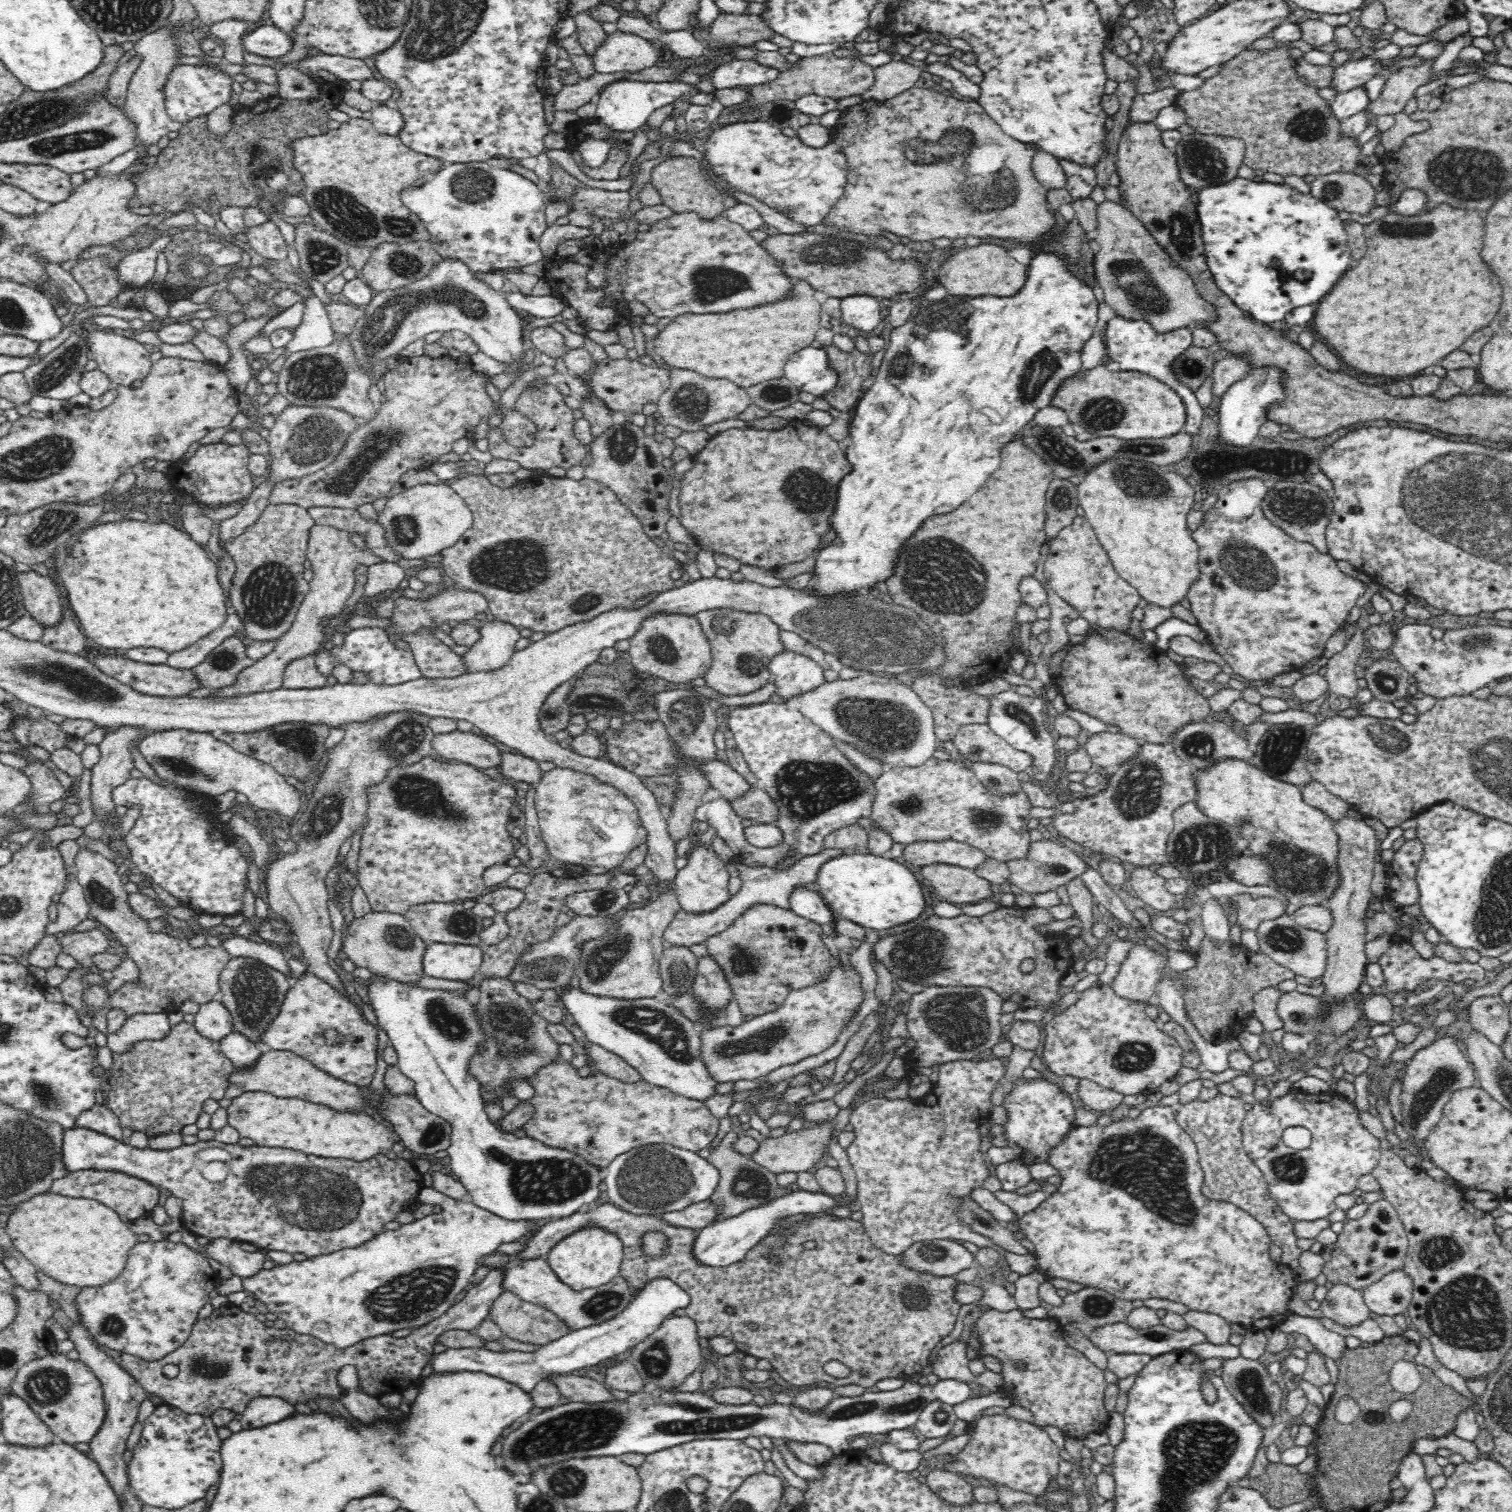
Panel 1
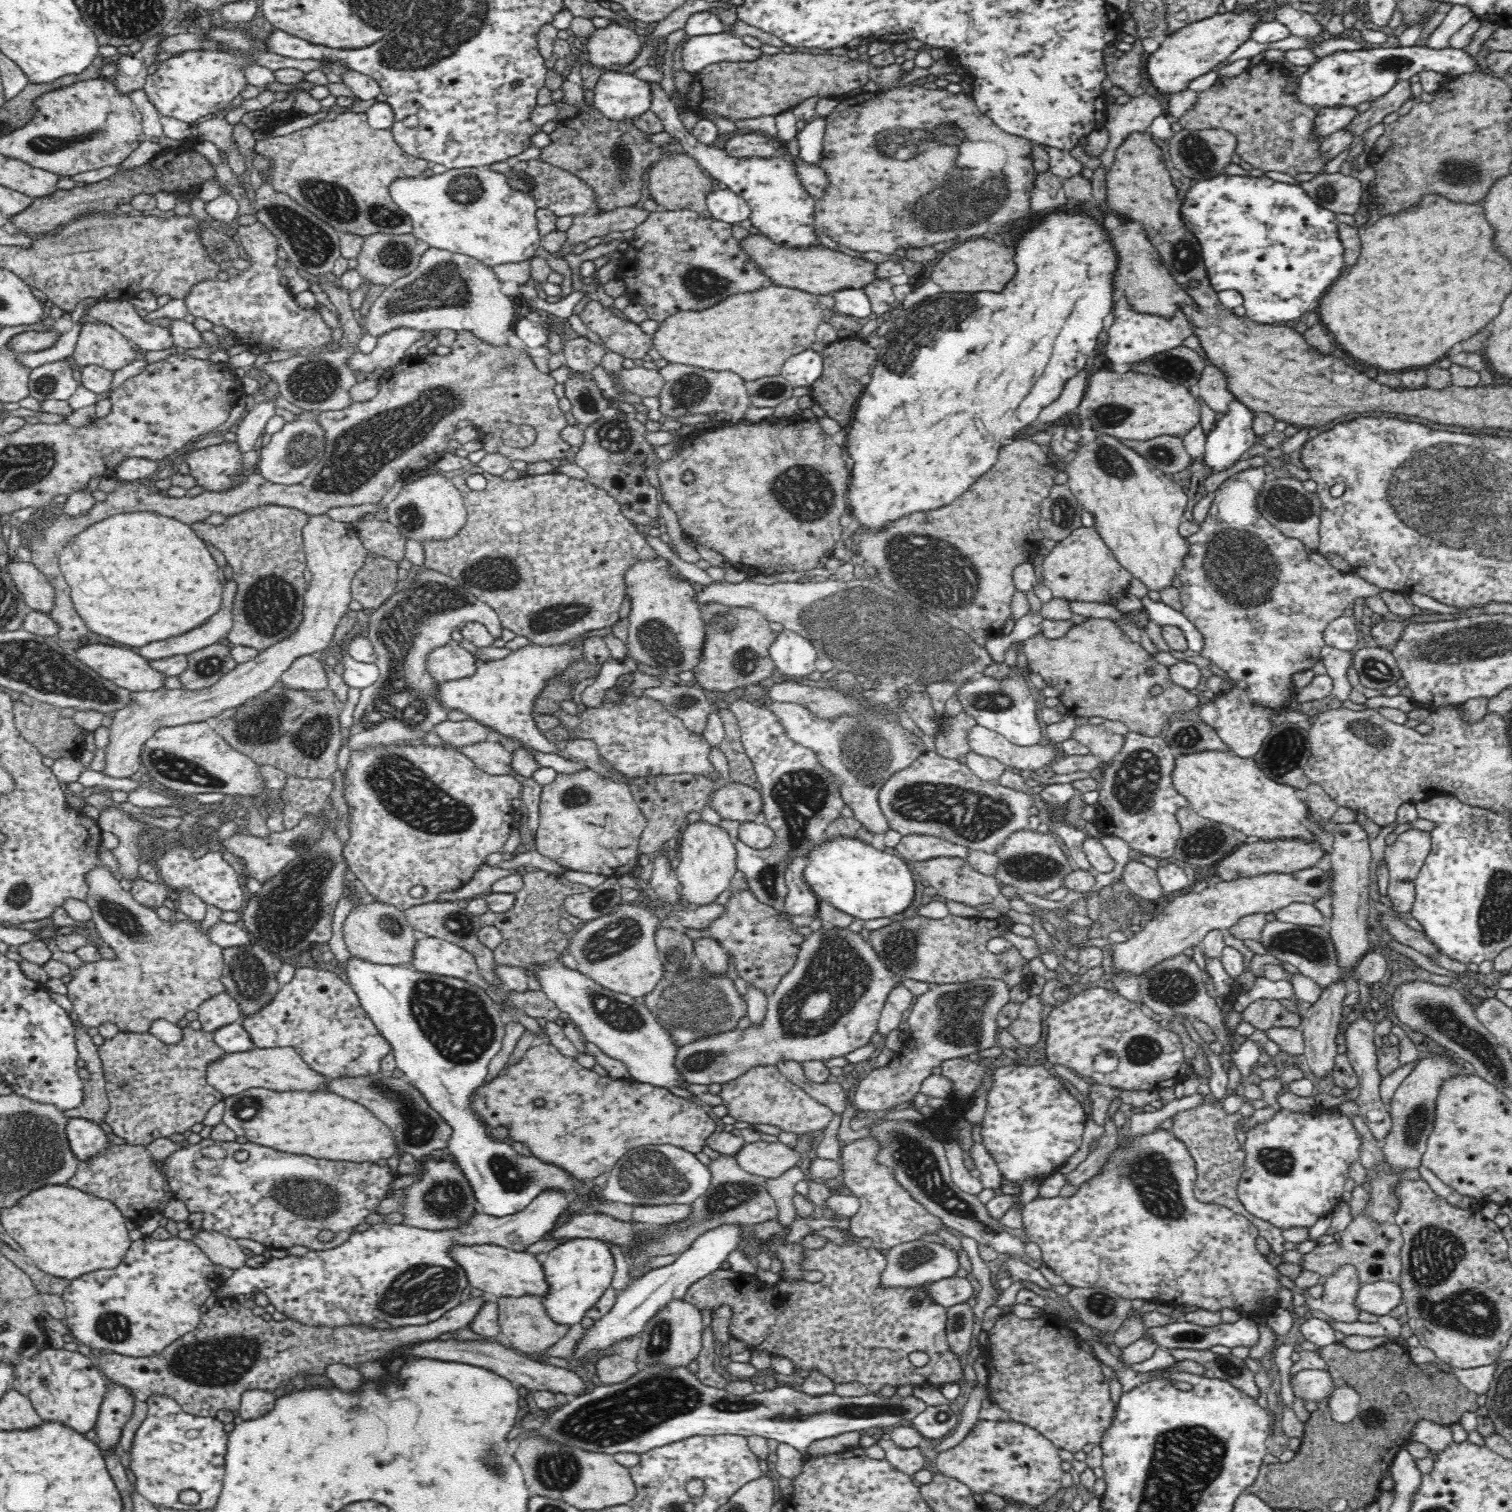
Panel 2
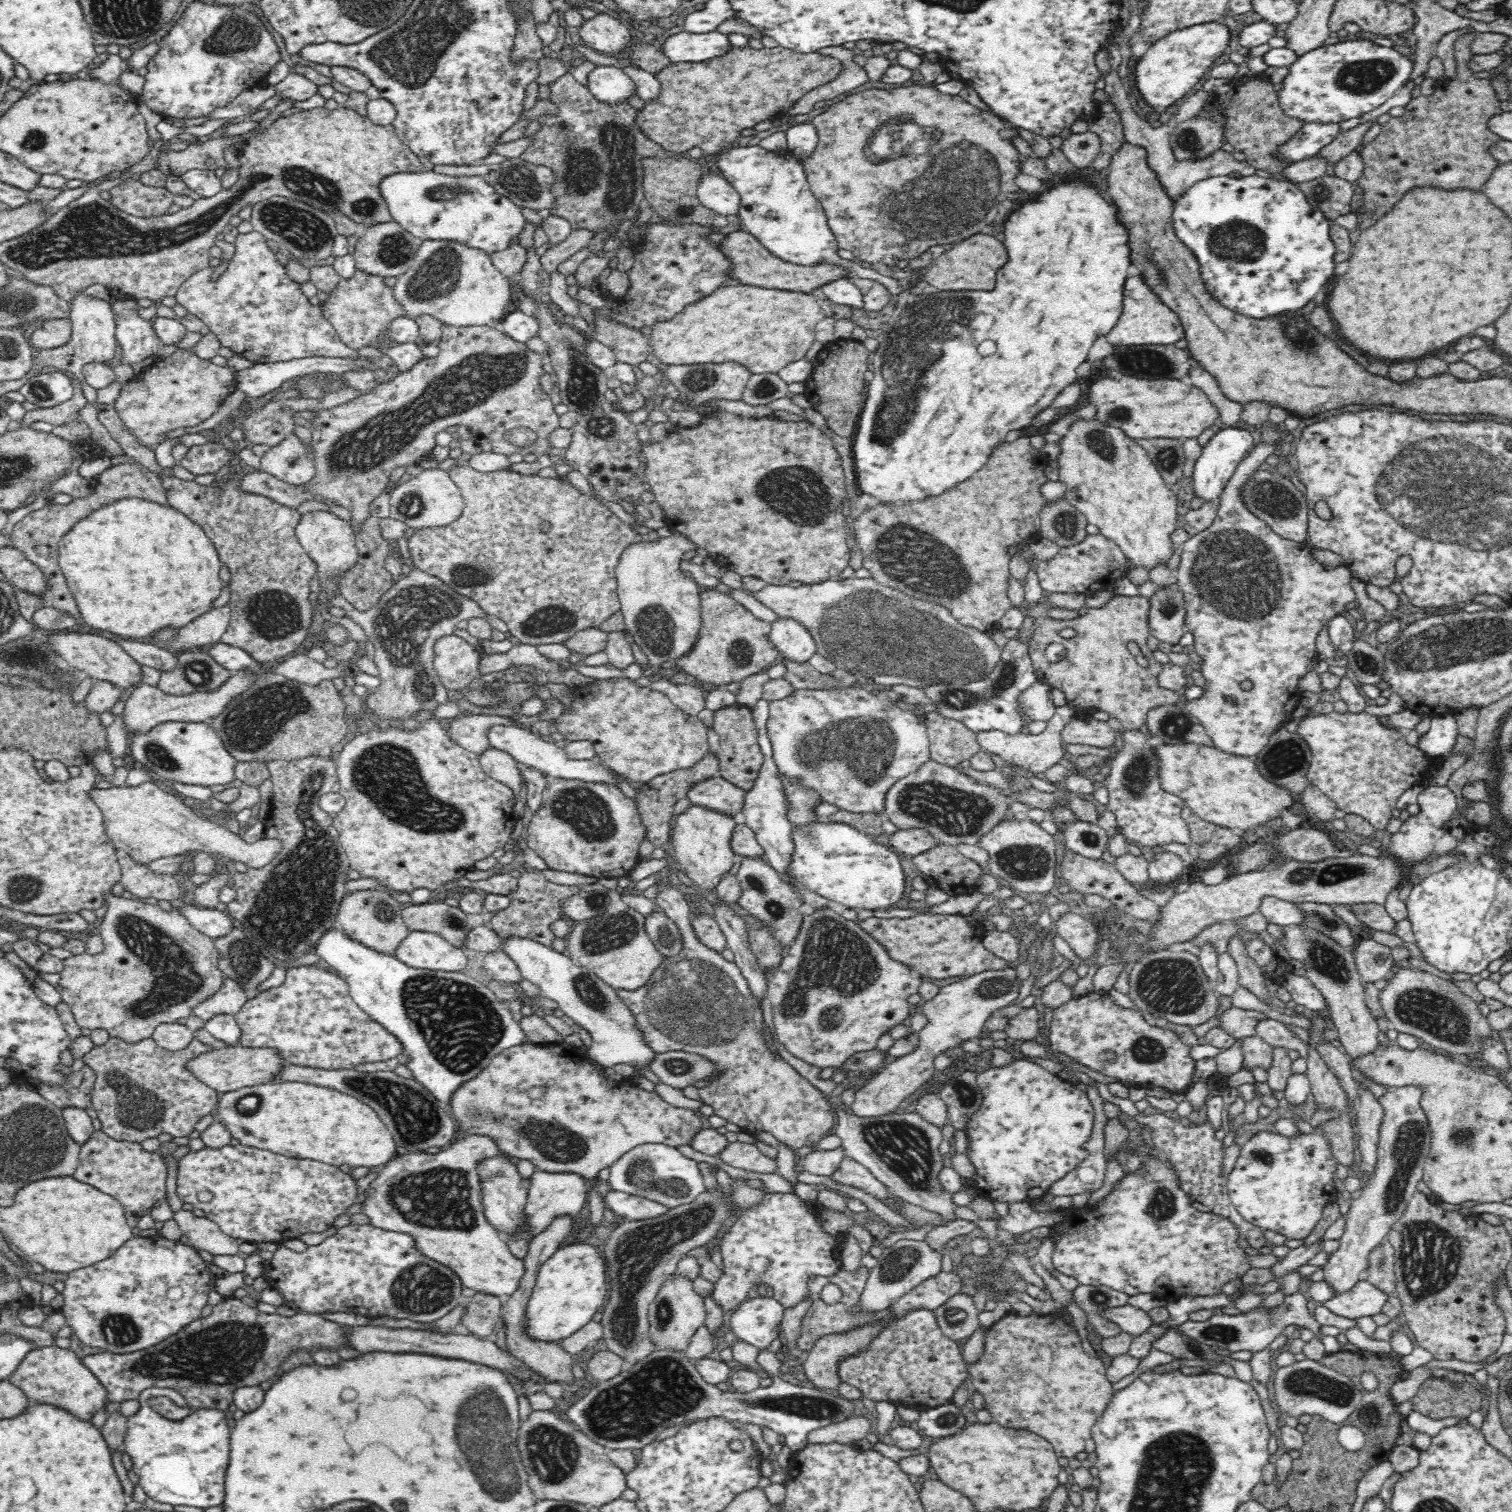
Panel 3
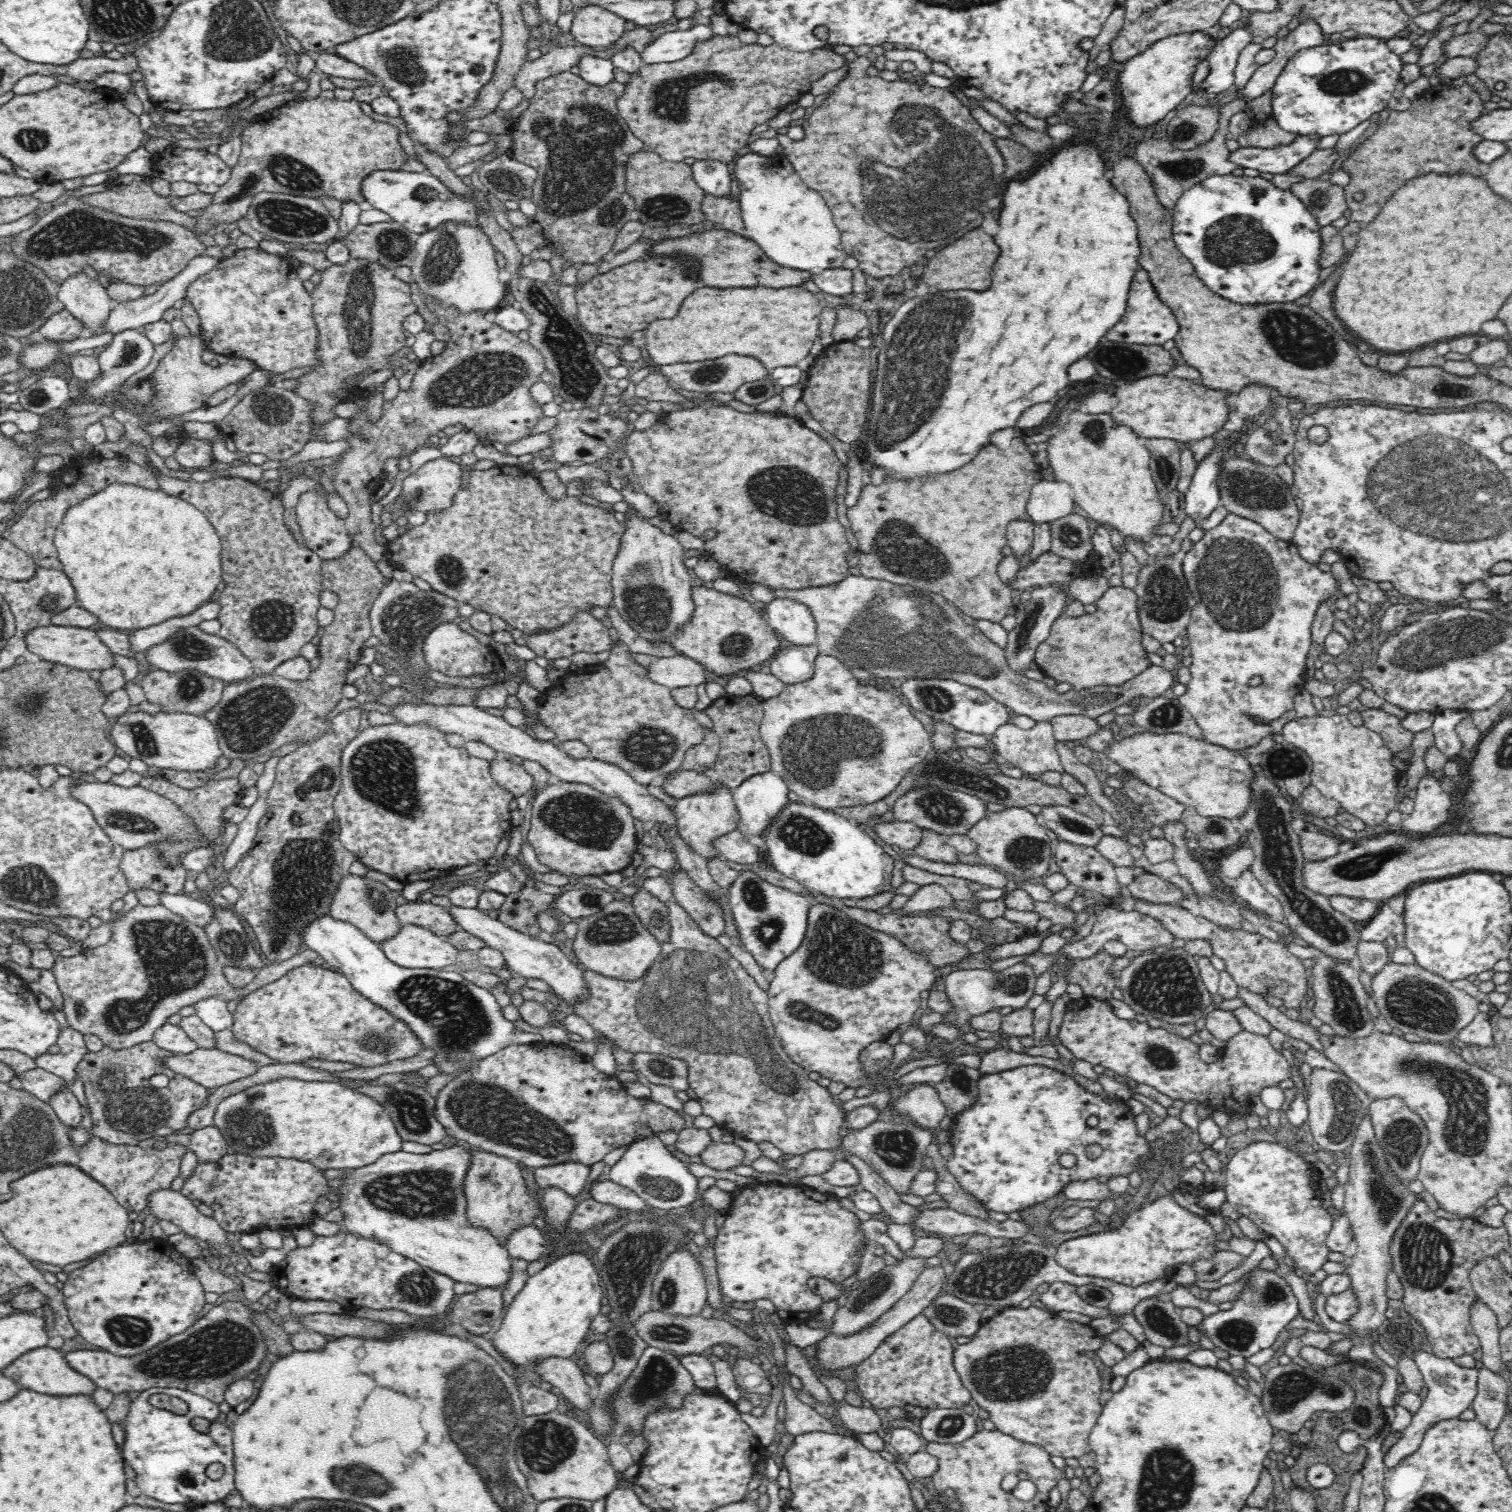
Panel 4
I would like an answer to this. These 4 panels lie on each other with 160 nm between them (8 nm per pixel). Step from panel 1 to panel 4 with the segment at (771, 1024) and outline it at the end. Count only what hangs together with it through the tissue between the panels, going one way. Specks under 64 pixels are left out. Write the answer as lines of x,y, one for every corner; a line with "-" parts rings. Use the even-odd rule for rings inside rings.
817,903
810,908
807,931
802,944
785,958
769,976
769,1015
776,1036
782,1041
786,1054
806,1072
818,1072
832,1082
843,1082
846,1087
871,1086
872,1093
886,1090
884,1081
877,1075
864,1072
859,1056
869,1044
884,1041
902,1024
914,1020
920,1008
920,994
936,982
936,966
929,963
925,954
912,950
888,934
856,922
849,916
-
634,1052
630,1060
633,1071
652,1084
668,1086
675,1091
688,1088
686,1062
660,1053

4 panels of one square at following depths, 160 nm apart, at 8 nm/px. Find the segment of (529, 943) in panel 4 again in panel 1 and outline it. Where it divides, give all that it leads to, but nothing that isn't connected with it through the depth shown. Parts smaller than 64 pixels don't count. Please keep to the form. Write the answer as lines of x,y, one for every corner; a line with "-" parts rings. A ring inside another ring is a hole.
571,985
560,988
558,996
586,1039
622,1057
640,1073
642,1080
696,1100
716,1094
716,1080
712,1079
700,1059
700,1030
672,1004
655,999
626,1000
596,996

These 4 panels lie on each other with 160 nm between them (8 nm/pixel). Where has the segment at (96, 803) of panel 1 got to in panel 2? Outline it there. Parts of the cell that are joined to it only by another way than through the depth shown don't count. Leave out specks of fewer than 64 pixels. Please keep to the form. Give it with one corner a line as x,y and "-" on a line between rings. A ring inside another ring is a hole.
327,514
309,515
306,526
302,528
302,538
307,570
312,572
312,579
309,589
304,595
303,619
300,628
296,629
296,632
292,636
288,636
286,640
282,640
282,642
278,642
278,644
270,646
264,652
259,653
253,660
237,664
231,672
222,676
216,684
209,688
202,688
201,690
167,690
163,687
154,691
131,692
129,706
116,711
112,718
113,722
109,726
110,735
109,743
105,747
106,769
103,771
104,775
114,779
137,777
142,772
140,752
142,752
143,744
149,738
152,738
159,728
204,722
208,718
216,718
226,712
235,710
275,686
274,684
281,680
283,673
288,671
288,668
298,658
312,655
315,652
324,652
329,647
340,618
348,612
348,604
351,601
350,588
352,580
356,576
356,572
364,566
368,547
365,545
366,541
360,539
353,523
334,521

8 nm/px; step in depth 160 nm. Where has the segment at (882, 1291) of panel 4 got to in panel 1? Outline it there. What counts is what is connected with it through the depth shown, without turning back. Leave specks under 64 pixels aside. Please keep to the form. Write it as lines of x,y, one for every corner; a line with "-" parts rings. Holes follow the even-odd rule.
930,1240
912,1244
904,1253
900,1253
904,1267
936,1277
954,1277
958,1272
975,1266
975,1256
970,1254
960,1242
950,1240

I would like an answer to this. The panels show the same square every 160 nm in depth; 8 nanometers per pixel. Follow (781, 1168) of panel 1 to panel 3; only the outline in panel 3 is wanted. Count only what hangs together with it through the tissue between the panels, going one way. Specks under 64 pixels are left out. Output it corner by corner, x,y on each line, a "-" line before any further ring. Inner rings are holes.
732,1142
718,1154
718,1157
724,1164
734,1168
758,1173
777,1173
775,1160
761,1154
755,1144

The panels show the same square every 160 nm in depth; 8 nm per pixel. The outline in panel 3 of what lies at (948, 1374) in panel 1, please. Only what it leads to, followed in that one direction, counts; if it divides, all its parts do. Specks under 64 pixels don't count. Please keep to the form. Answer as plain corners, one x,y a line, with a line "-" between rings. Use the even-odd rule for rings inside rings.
965,1293
950,1296
942,1306
932,1310
940,1330
953,1341
963,1343
978,1328
978,1310

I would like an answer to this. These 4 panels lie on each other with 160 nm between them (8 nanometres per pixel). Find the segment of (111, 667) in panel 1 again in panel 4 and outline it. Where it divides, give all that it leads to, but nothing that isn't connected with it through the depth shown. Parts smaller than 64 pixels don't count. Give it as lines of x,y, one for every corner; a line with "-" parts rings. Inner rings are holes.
51,625
27,630
25,642
28,651
38,655
42,661
62,664
82,671
104,671
114,667
113,653
106,647
97,632
86,628

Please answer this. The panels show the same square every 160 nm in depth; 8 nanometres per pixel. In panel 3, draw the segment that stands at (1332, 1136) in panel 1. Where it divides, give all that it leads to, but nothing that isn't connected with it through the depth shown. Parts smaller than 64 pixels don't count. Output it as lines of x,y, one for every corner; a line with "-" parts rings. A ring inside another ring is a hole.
1316,1128
1314,1134
1300,1134
1298,1138
1286,1138
1286,1136
1281,1136
1280,1134
1272,1134
1272,1132
1260,1132
1256,1136
1252,1137
1248,1142
1241,1146
1240,1156
1235,1162
1236,1166
1230,1174
1227,1176
1227,1190
1229,1193
1230,1200
1232,1204
1236,1207
1236,1210
1240,1215
1244,1217
1244,1220
1254,1224
1261,1229
1273,1230
1285,1236
1287,1240
1298,1240
1302,1241
1306,1239
1312,1230
1316,1228
1316,1224
1322,1220
1322,1210
1326,1208
1328,1202
1333,1202
1338,1190
1334,1187
1334,1180
1336,1179
1335,1171
1337,1167
1337,1162
1333,1158
1332,1152
1330,1152
1329,1139

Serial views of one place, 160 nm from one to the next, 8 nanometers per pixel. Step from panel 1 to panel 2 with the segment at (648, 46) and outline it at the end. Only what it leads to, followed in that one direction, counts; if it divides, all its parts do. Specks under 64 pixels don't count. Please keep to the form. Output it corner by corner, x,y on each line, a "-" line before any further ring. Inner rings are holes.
609,22
604,28
595,28
587,39
588,62
594,67
626,64
640,52
636,31
614,22

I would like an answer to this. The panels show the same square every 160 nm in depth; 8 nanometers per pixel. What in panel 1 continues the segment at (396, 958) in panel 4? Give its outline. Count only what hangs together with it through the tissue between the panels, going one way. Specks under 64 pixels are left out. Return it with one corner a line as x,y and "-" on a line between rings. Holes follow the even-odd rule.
427,943
422,960
423,974
432,978
468,982
481,967
484,946

